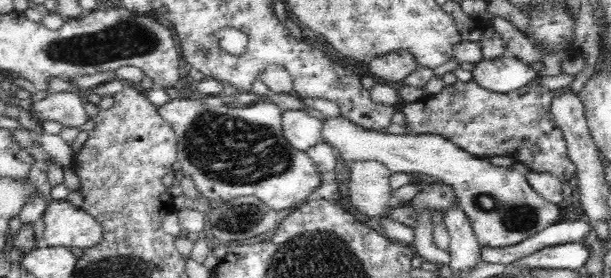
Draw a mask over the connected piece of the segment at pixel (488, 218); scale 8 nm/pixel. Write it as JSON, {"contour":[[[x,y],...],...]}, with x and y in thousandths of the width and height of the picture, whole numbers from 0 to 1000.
{"contour":[[[558,410],[529,432],[527,507],[553,532],[556,561],[571,594],[589,576],[614,576],[643,622],[699,629],[735,662],[789,888],[818,892],[848,878],[923,784],[921,737],[890,719],[869,676],[859,626],[840,597],[810,597],[795,568],[774,561],[720,486],[635,482],[589,457]]]}

